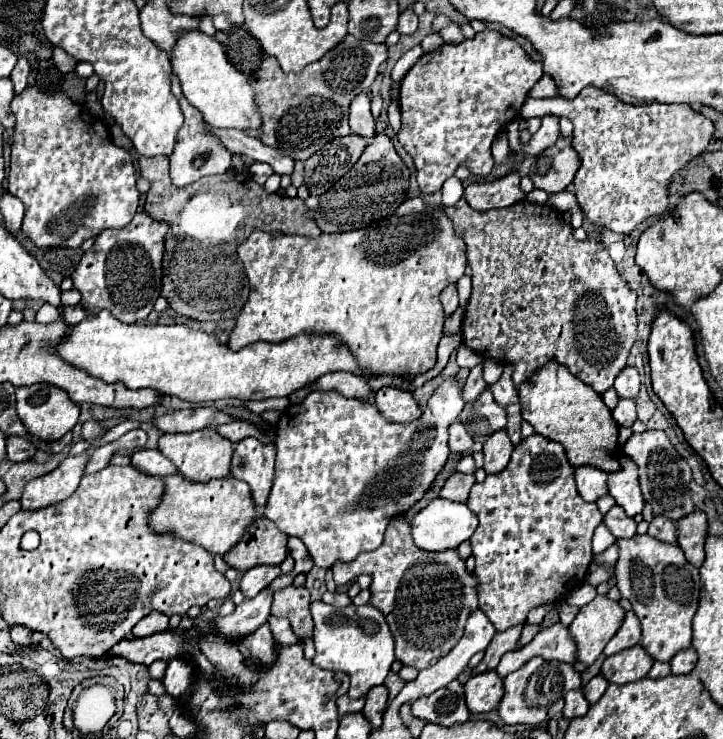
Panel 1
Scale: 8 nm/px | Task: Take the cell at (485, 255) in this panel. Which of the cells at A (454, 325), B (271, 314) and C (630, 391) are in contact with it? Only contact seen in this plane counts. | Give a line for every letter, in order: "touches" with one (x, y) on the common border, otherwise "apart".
A: touches (461, 320)
B: touches (456, 233)
C: touches (616, 375)

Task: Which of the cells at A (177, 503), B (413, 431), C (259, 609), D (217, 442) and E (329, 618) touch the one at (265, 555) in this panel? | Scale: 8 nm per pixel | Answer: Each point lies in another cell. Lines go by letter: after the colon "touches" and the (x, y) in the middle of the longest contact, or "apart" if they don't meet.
A: touches (241, 538)
B: touches (276, 526)
C: apart
D: apart
E: apart

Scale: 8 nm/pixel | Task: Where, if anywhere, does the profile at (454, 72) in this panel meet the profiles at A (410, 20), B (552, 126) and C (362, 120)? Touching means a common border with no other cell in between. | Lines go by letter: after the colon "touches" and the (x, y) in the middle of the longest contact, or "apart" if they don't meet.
A: apart
B: touches (513, 120)
C: apart

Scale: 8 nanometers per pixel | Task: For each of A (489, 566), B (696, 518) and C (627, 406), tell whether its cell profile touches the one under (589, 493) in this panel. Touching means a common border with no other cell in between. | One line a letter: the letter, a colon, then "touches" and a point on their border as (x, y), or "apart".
A: touches (578, 491)
B: apart
C: apart

